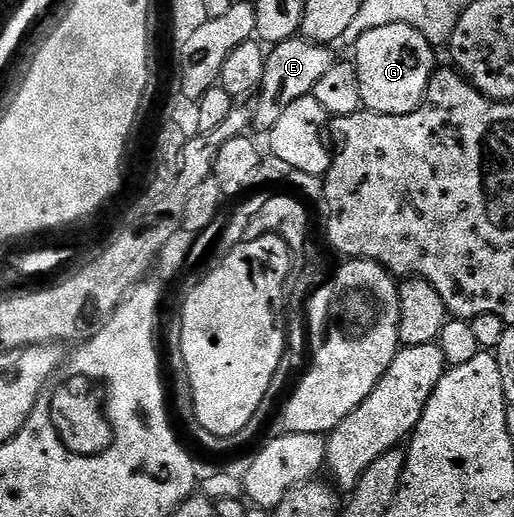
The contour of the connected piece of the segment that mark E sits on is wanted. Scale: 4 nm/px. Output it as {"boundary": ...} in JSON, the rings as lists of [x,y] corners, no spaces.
{"boundary":[[[297,37],[275,44],[267,52],[264,75],[258,88],[260,100],[254,106],[254,123],[260,126],[264,133],[271,132],[272,127],[282,117],[286,105],[304,95],[311,95],[319,78],[330,69],[334,61],[333,48],[323,43],[313,43],[310,39]]]}

